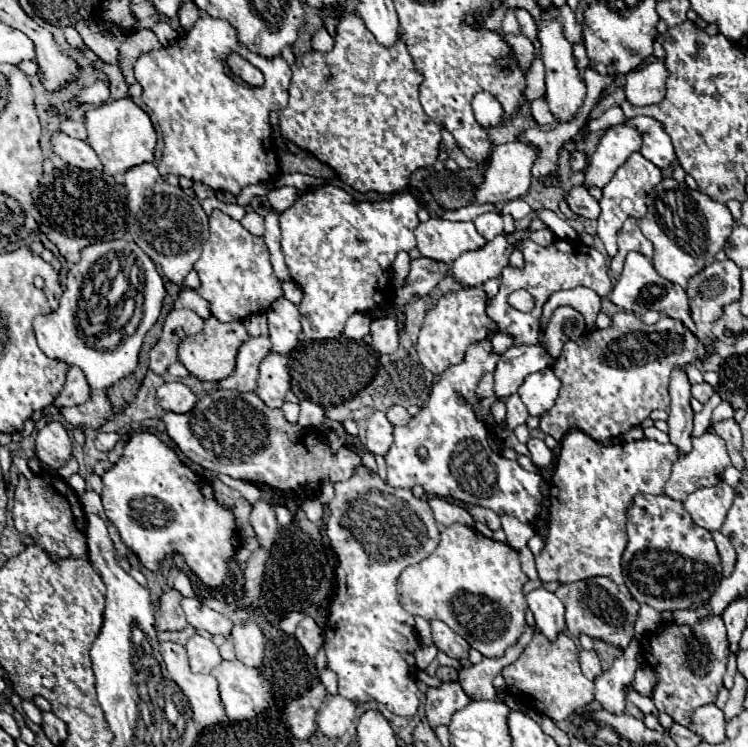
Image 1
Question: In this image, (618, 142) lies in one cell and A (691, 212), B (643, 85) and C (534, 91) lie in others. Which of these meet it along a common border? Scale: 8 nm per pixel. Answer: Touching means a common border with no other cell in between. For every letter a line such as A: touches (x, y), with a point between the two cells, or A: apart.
A: apart
B: apart
C: apart

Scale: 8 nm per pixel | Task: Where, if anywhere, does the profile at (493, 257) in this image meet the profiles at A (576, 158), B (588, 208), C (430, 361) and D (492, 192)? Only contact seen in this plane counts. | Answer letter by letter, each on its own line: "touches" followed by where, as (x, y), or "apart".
A: apart
B: apart
C: touches (472, 286)
D: apart

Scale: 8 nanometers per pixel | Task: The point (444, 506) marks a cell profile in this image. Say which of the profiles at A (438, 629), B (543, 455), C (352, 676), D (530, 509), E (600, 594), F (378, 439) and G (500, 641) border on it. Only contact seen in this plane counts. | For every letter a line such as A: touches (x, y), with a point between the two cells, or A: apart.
A: apart
B: apart
C: touches (431, 511)
D: touches (448, 498)
E: apart
F: apart
G: touches (457, 522)

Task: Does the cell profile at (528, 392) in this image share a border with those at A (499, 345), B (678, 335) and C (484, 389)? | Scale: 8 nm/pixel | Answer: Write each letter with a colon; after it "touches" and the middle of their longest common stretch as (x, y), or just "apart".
A: apart
B: touches (558, 391)
C: apart

